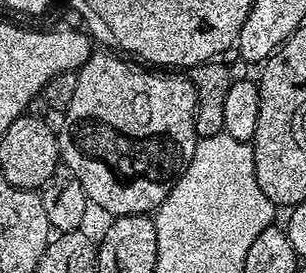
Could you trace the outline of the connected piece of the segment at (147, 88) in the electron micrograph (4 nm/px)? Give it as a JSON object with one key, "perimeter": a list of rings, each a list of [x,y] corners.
{"perimeter":[[[94,53],[89,56],[89,60],[77,72],[75,93],[71,105],[67,105],[67,109],[63,112],[62,119],[65,120],[62,121],[61,127],[59,126],[57,131],[57,144],[61,150],[60,162],[69,167],[71,173],[75,173],[75,177],[79,177],[90,204],[96,210],[98,207],[99,210],[106,211],[109,217],[149,215],[156,212],[157,207],[167,197],[167,193],[171,193],[171,189],[179,181],[179,177],[183,177],[187,165],[191,165],[191,157],[195,157],[195,145],[199,138],[195,129],[195,85],[184,74],[170,73],[165,69],[141,69],[145,71],[136,71],[135,68],[128,67],[124,63],[124,61],[126,62],[124,58],[121,59],[116,59],[113,55]]]}

